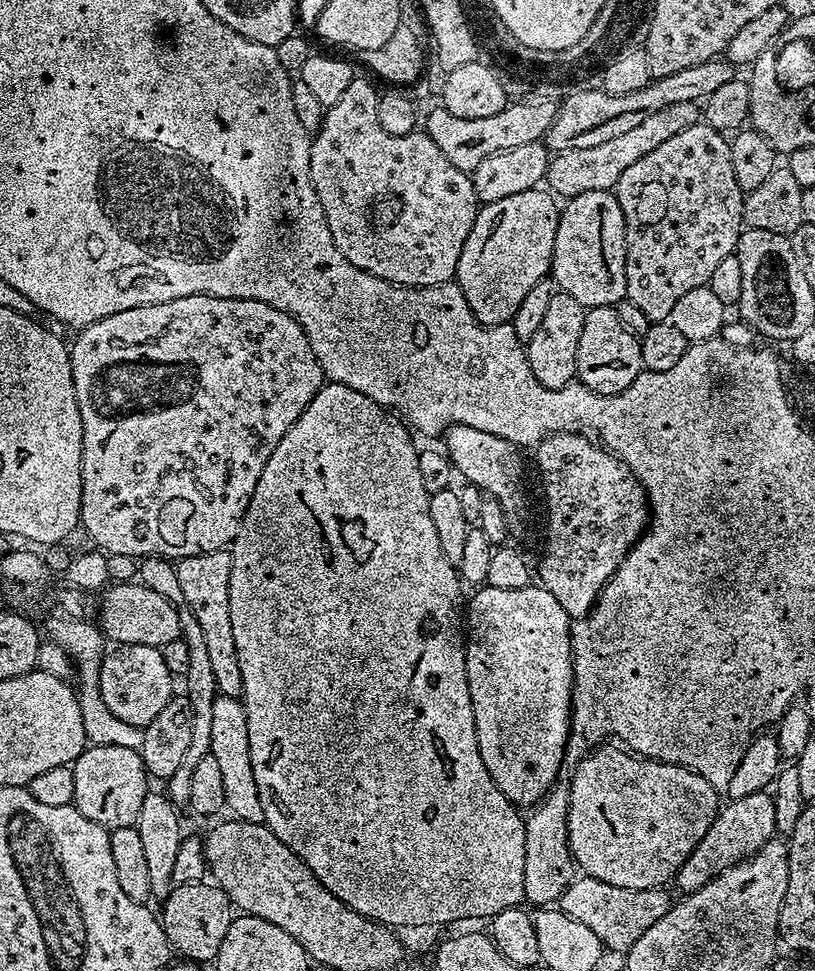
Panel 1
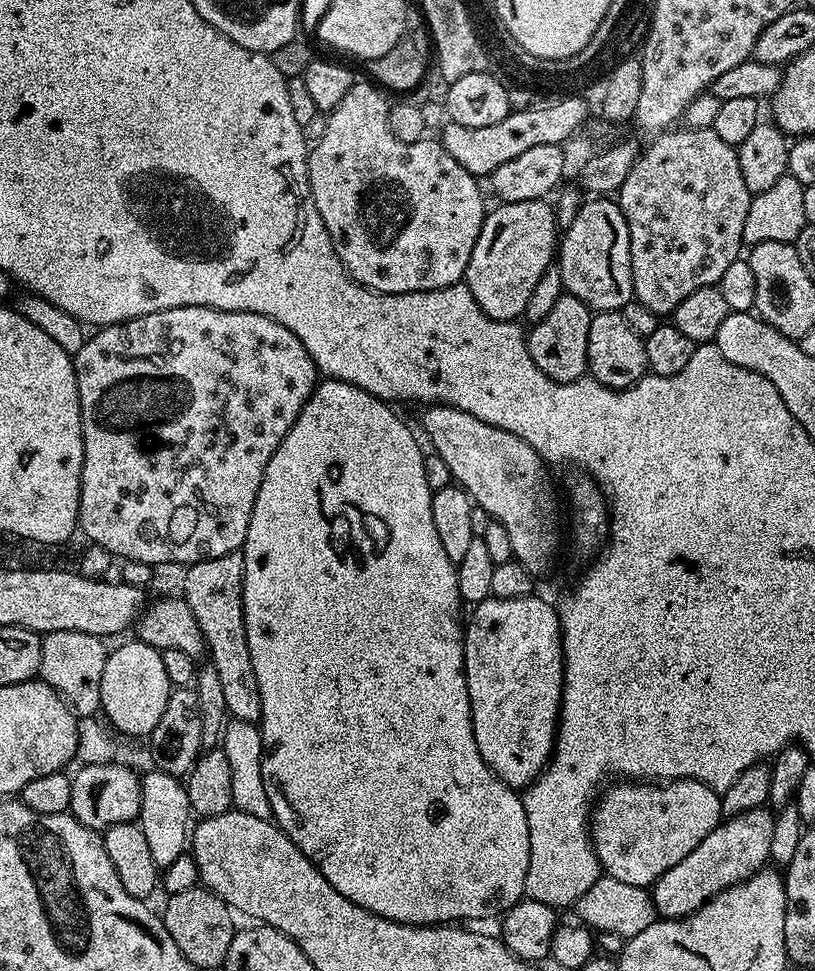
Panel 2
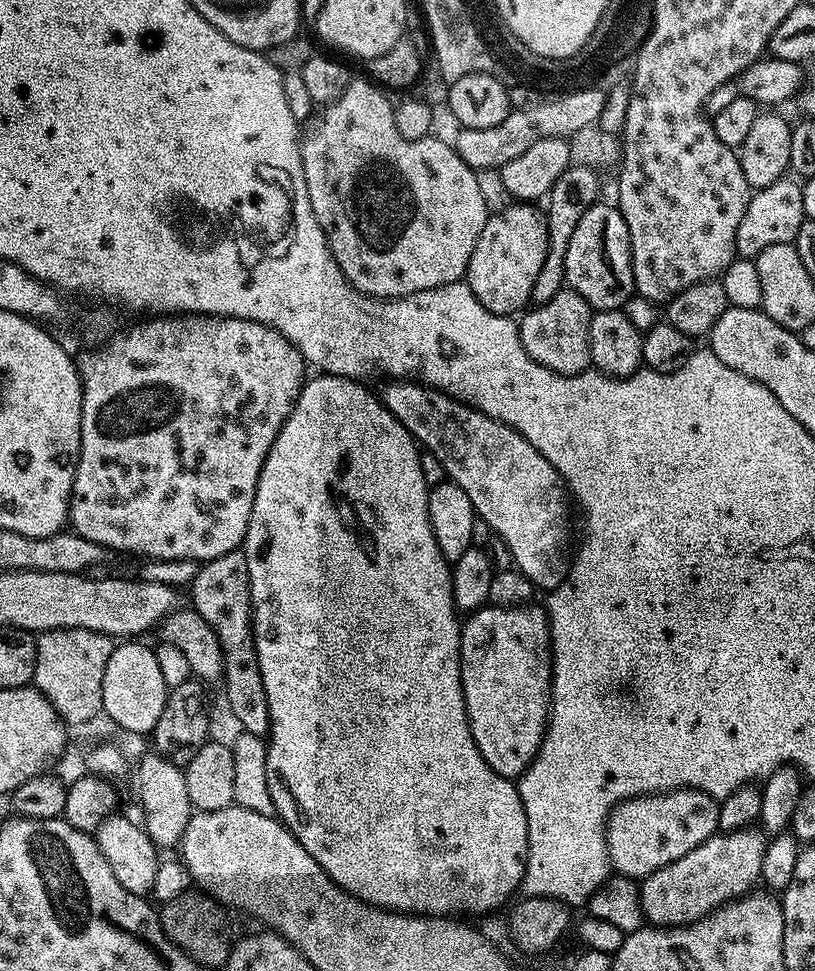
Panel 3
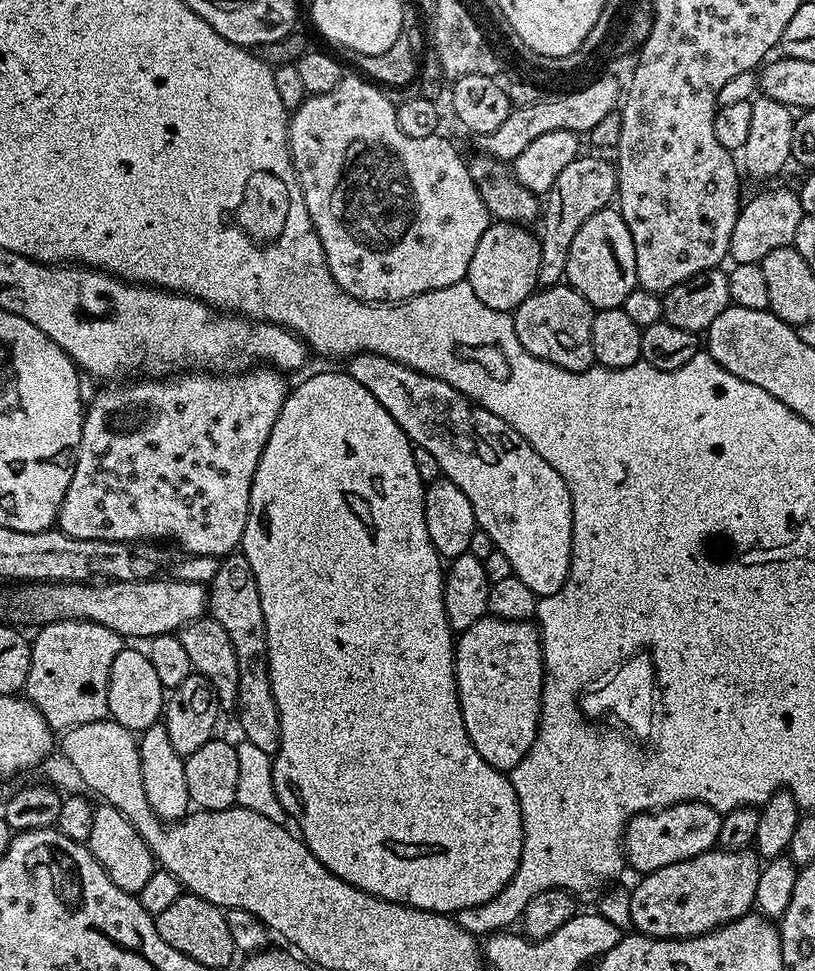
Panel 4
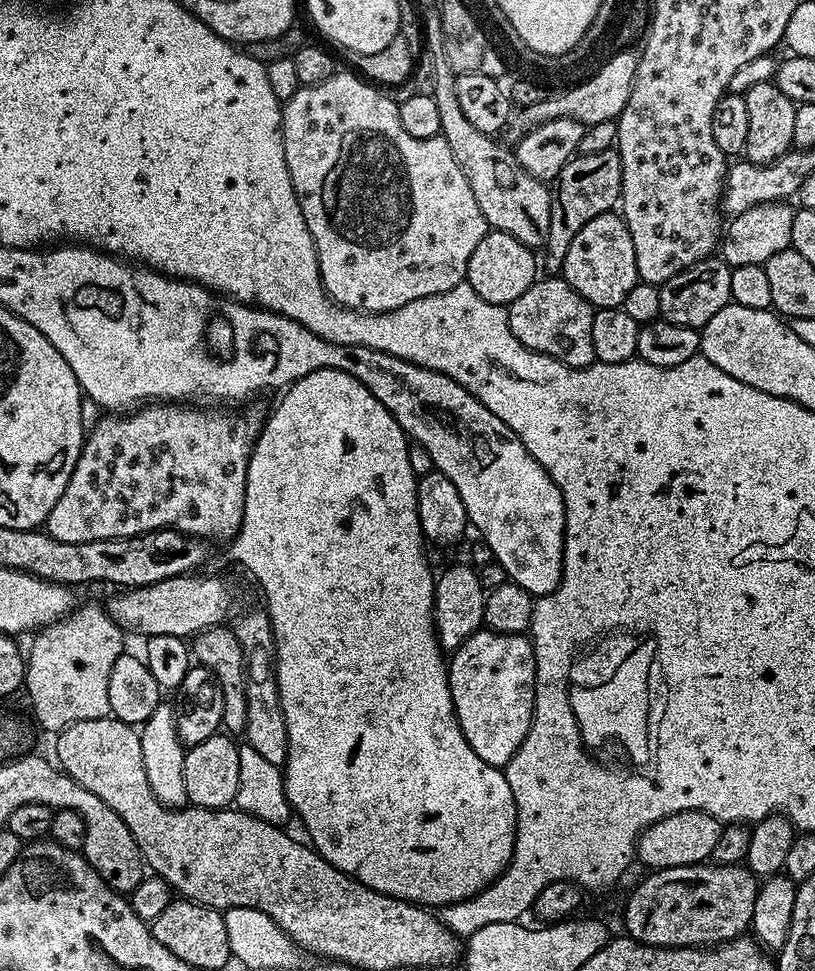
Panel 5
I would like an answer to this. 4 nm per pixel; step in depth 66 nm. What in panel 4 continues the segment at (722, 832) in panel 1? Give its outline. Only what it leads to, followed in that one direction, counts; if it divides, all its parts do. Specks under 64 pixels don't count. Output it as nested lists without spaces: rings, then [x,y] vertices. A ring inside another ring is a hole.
[[[713,850],[703,852],[689,860],[674,862],[670,866],[662,866],[662,870],[654,870],[641,875],[636,888],[631,889],[630,918],[631,927],[641,936],[652,936],[655,940],[685,940],[691,936],[701,936],[716,928],[729,924],[740,916],[747,916],[753,911],[758,890],[758,878],[762,860],[755,851],[721,852]]]

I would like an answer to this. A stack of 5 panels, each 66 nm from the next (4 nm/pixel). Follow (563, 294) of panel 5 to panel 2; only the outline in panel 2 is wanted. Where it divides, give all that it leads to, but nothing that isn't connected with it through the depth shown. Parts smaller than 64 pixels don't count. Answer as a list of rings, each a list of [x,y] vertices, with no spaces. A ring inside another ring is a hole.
[[[565,294],[554,302],[550,314],[546,314],[542,322],[531,325],[526,336],[530,358],[534,358],[534,366],[538,366],[538,370],[542,370],[542,374],[546,374],[555,384],[574,382],[588,372],[586,342],[590,338],[593,315],[592,309],[581,300]]]

